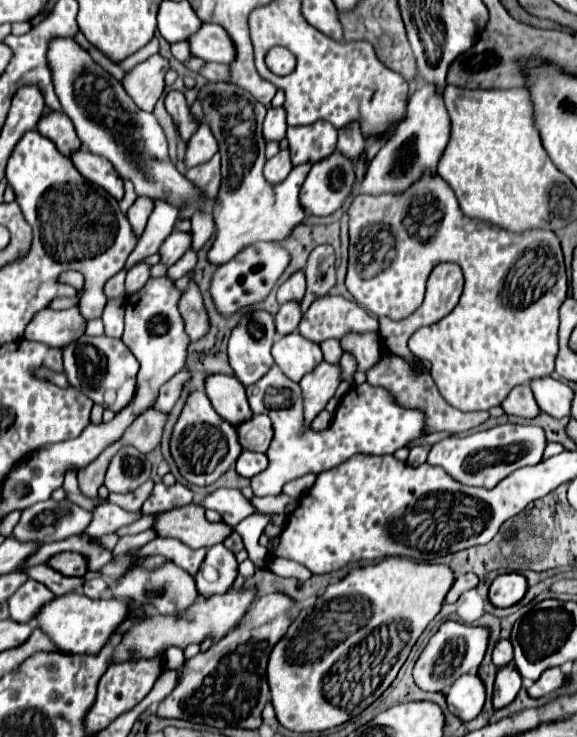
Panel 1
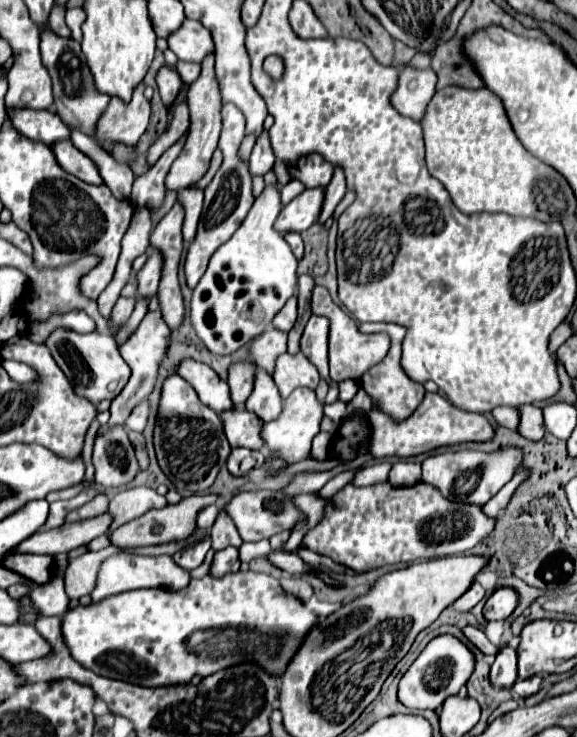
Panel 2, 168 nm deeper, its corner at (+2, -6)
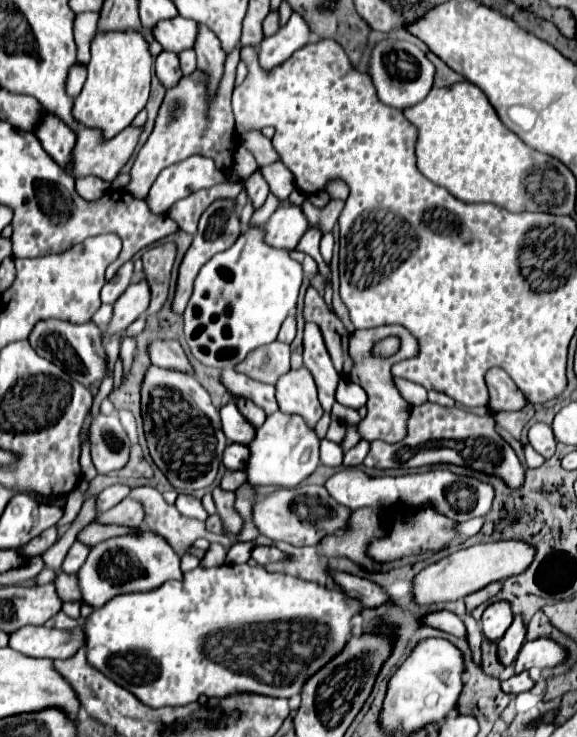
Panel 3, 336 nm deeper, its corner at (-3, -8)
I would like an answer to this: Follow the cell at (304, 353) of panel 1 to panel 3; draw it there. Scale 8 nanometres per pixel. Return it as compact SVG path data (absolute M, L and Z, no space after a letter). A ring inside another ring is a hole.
M304 366L298 370L286 372L276 382L276 400L282 412L302 416L310 428L314 428L320 416L324 414L318 402L314 378L310 370L306 370Z

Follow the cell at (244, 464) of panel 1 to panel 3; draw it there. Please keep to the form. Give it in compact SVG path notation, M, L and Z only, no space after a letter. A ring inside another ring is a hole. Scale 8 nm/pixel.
M230 444L224 452L224 464L228 470L244 470L248 458L250 458L248 446L242 444Z

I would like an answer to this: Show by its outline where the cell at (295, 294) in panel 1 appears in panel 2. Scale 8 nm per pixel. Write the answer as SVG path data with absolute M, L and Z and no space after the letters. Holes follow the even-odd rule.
M293 296L293 298L289 298L289 300L287 300L287 304L283 306L283 310L275 316L273 326L275 326L277 330L289 332L289 330L293 328L295 320L297 320L297 298Z

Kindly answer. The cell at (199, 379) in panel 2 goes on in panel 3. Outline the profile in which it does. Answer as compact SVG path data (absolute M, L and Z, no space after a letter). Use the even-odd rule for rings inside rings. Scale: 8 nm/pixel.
M154 340L150 344L150 360L154 366L160 366L160 368L194 374L194 368L190 360L186 358L182 346L174 340Z

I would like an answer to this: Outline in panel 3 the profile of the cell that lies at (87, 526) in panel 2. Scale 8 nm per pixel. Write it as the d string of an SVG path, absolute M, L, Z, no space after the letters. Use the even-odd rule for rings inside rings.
M126 498L118 506L98 514L94 518L96 522L110 522L110 524L122 524L122 526L142 526L142 506L140 502Z

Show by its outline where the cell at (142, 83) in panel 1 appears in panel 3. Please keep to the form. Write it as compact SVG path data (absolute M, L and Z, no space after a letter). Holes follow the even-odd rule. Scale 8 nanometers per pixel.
M86 126L78 130L78 140L76 140L76 148L72 154L72 166L70 166L70 174L74 178L82 178L82 176L98 176L106 182L112 182L120 168L130 160L130 156L134 154L134 148L138 144L138 138L142 134L144 126L128 126L126 130L122 130L118 136L114 138L106 138L106 142L102 142L102 134L98 134L98 130L88 130Z

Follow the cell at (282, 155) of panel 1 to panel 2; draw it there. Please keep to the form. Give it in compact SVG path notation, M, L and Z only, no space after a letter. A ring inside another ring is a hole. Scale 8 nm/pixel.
M265 186L237 232L211 256L205 274L193 288L189 306L191 326L211 354L233 354L261 336L283 304L295 296L297 258L283 236L273 230L277 212L281 212L279 186Z

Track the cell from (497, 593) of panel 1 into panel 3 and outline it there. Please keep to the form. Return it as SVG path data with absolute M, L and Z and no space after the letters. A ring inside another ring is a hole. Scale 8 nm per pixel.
M506 600L492 602L482 614L482 632L488 640L500 640L512 624L512 608Z

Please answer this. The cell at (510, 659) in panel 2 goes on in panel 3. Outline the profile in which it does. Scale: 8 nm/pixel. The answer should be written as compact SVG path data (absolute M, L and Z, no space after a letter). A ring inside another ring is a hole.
M516 614L512 626L498 640L498 660L500 660L500 664L504 664L504 666L514 664L514 658L518 656L518 652L524 644L524 636L526 636L526 628L522 624L522 616Z

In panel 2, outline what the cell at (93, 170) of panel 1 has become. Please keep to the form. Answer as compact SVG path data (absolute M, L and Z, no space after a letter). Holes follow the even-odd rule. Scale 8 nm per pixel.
M57 140L51 146L51 150L53 150L57 162L61 164L61 168L65 168L65 172L69 172L89 184L103 184L93 160L89 160L81 150L77 150L71 140Z

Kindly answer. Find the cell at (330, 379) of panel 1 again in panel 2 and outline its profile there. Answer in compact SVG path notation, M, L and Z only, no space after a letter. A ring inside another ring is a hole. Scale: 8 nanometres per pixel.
M297 388L283 404L279 418L265 422L261 428L261 438L269 454L277 454L283 462L295 464L303 462L311 454L311 440L319 434L319 422L323 418L323 404L315 398L315 392L307 392L305 388Z

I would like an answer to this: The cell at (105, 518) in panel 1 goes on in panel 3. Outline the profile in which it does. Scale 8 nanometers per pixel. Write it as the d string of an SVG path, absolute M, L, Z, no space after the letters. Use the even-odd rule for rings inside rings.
M152 486L134 488L134 490L130 492L130 498L134 498L136 502L142 502L142 508L144 508L144 526L146 526L148 530L152 530L154 534L166 538L166 542L168 542L179 555L185 553L186 548L192 546L198 538L206 538L210 543L220 543L227 549L234 544L229 536L214 534L206 530L205 522L182 516L175 505L168 504L168 502L162 498L162 494L160 494L156 488L152 488Z

